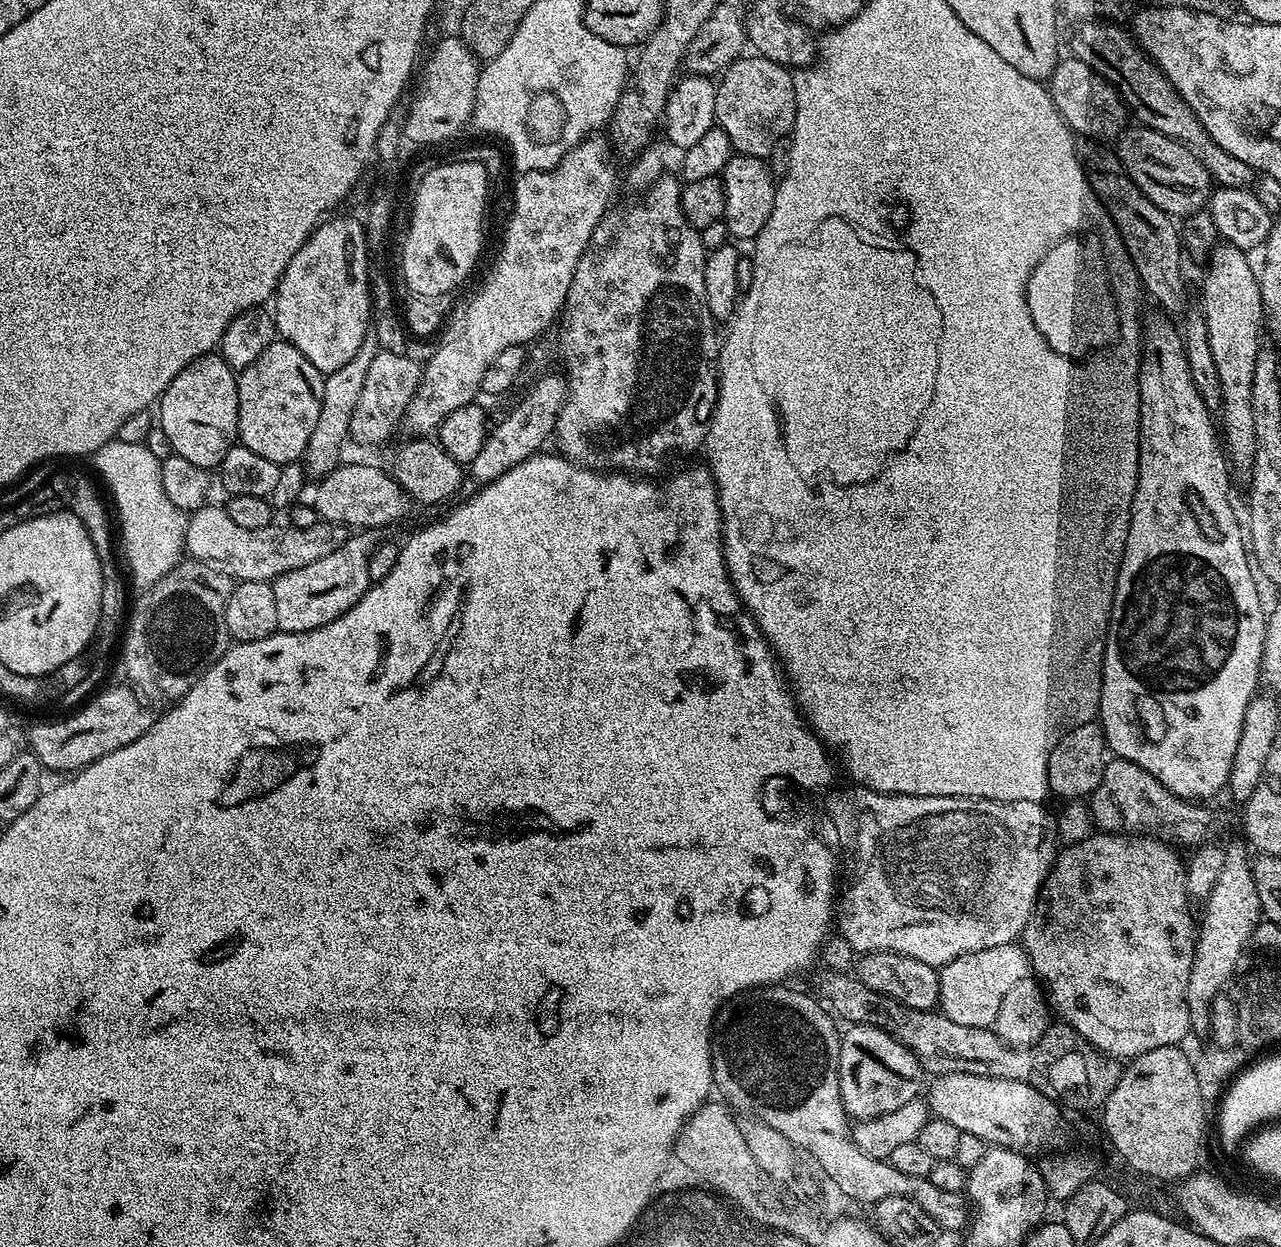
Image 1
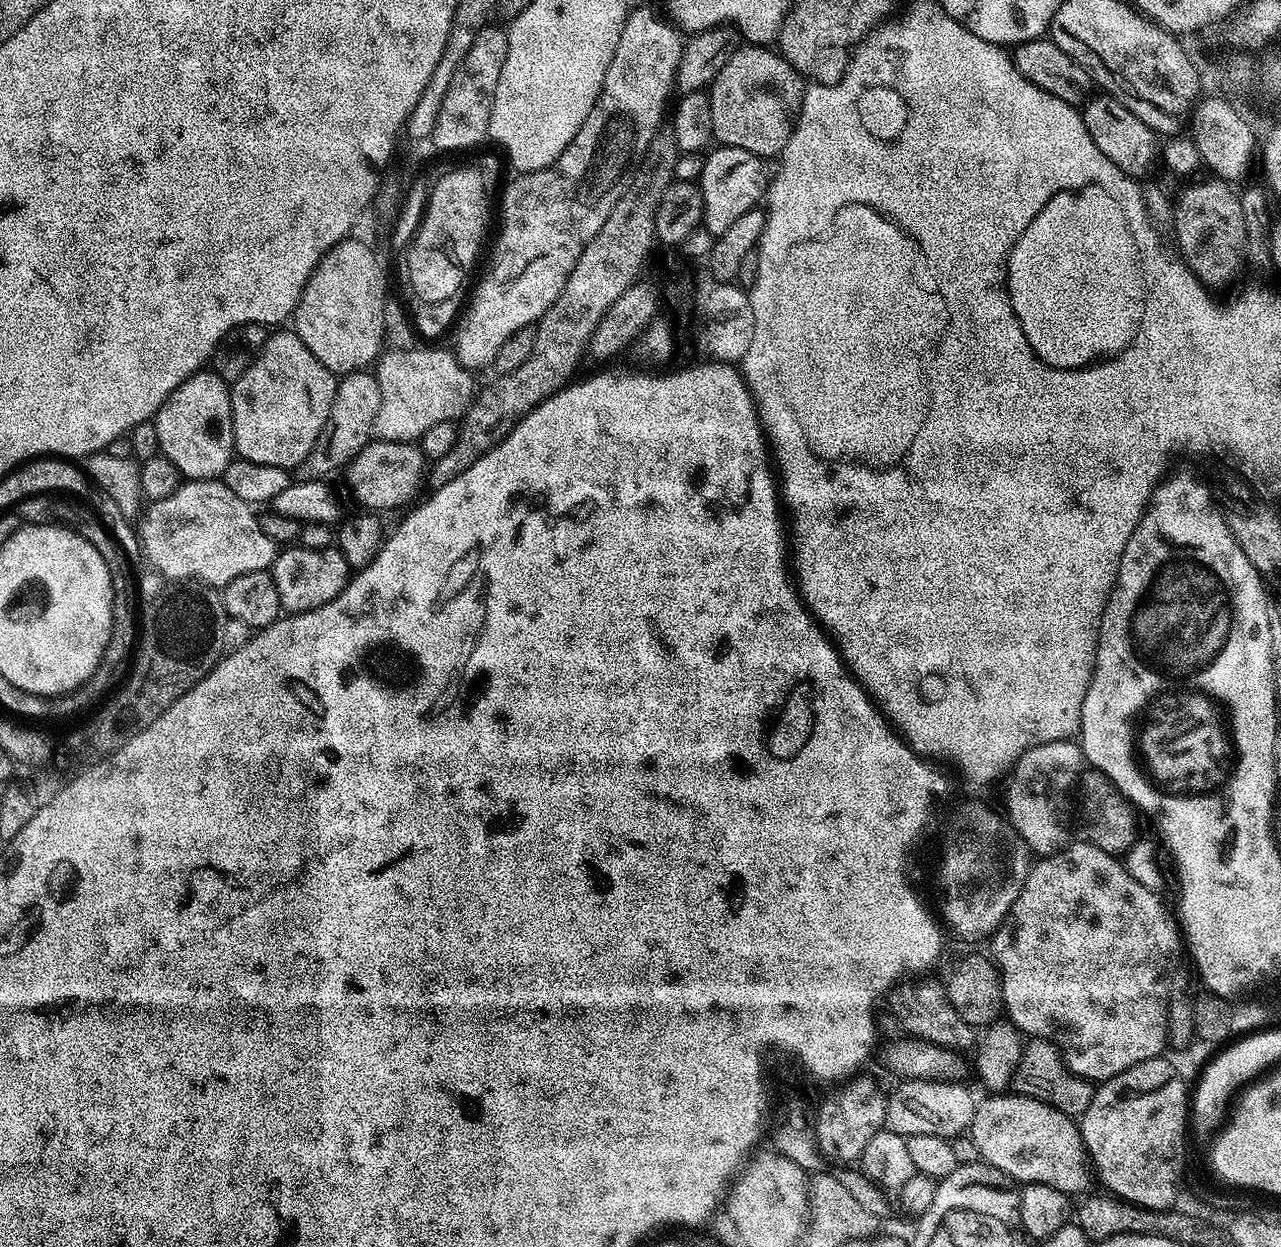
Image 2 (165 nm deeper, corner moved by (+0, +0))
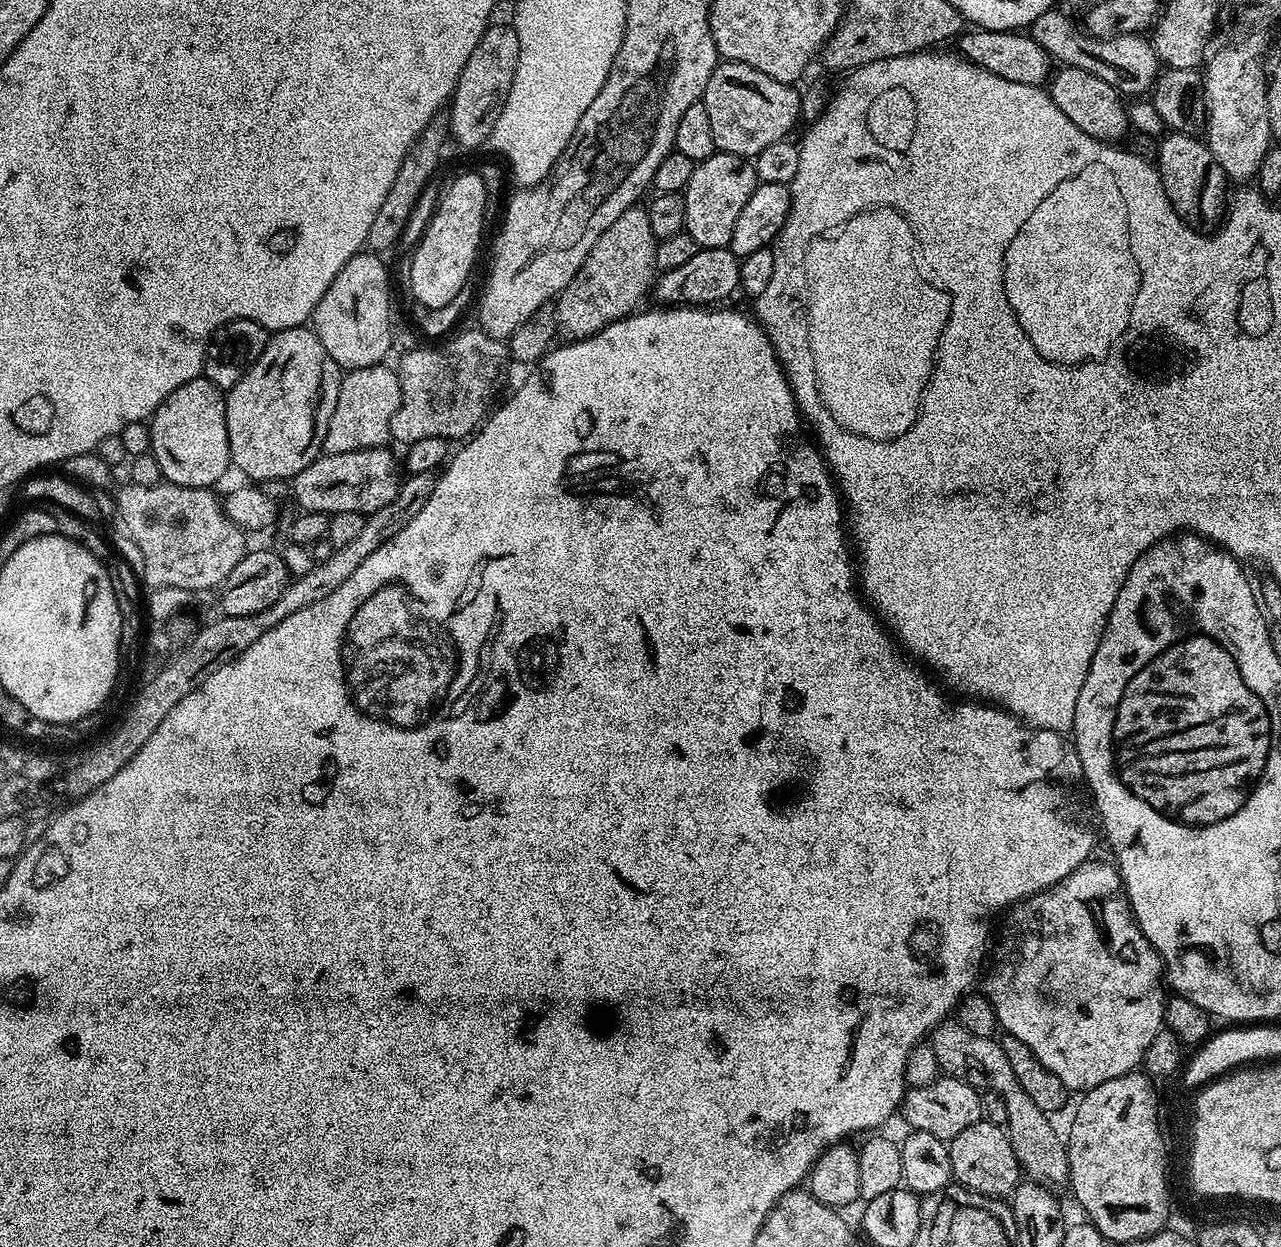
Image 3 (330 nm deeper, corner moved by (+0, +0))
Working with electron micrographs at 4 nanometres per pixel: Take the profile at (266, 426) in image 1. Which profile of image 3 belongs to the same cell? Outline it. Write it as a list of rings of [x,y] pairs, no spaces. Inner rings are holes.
[[[301,326],[299,328],[281,328],[273,331],[268,336],[268,344],[262,350],[262,354],[253,362],[246,370],[239,382],[233,388],[227,389],[224,405],[226,406],[226,430],[228,431],[228,441],[230,442],[230,454],[232,455],[232,464],[244,476],[249,476],[249,481],[259,482],[261,480],[283,480],[291,481],[292,477],[297,476],[302,470],[306,470],[306,466],[310,466],[321,455],[324,447],[324,439],[326,438],[326,430],[330,426],[330,418],[334,414],[334,406],[338,402],[338,390],[340,389],[340,377],[342,370],[334,362],[334,358],[330,358],[330,354],[326,354],[326,346],[322,346],[322,342],[312,331],[311,327]]]

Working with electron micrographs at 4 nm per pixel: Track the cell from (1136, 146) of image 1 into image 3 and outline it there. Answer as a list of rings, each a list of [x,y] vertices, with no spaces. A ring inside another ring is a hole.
[[[1060,66],[1057,69],[1057,72],[1055,69],[1051,73],[1046,91],[1052,97],[1054,106],[1058,106],[1058,110],[1062,110],[1062,114],[1078,126],[1078,130],[1105,142],[1120,142],[1124,135],[1129,135],[1128,110],[1112,80],[1103,80],[1081,68]]]

